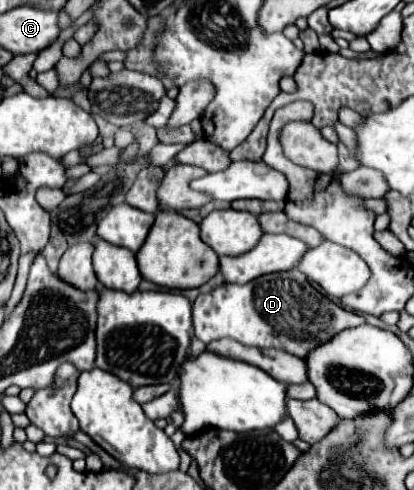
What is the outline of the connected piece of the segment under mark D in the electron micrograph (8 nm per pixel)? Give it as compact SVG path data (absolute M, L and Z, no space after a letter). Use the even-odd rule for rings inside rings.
M296 268L288 270L288 272L264 274L264 276L250 280L246 284L224 284L224 286L214 288L208 294L200 294L192 304L192 320L194 320L194 336L198 340L202 340L204 344L208 344L212 340L220 340L220 338L232 338L244 346L286 350L298 358L306 358L314 348L326 344L342 330L366 324L364 316L344 310L342 306L338 306L336 302L332 302L324 294L320 294L304 278L304 274L298 272Z

